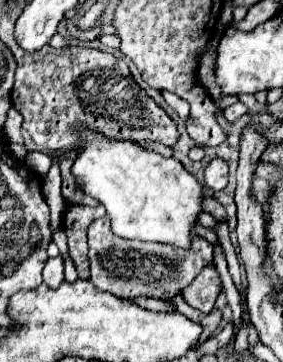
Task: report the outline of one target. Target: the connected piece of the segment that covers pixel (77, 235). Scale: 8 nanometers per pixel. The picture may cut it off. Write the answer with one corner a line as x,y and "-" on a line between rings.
72,205
64,213
64,233
68,237
68,247
70,247
70,257
76,265
78,277
80,279
90,279
90,269
88,269
88,243
86,243
86,229
88,225
106,215
104,207
86,207
86,205

